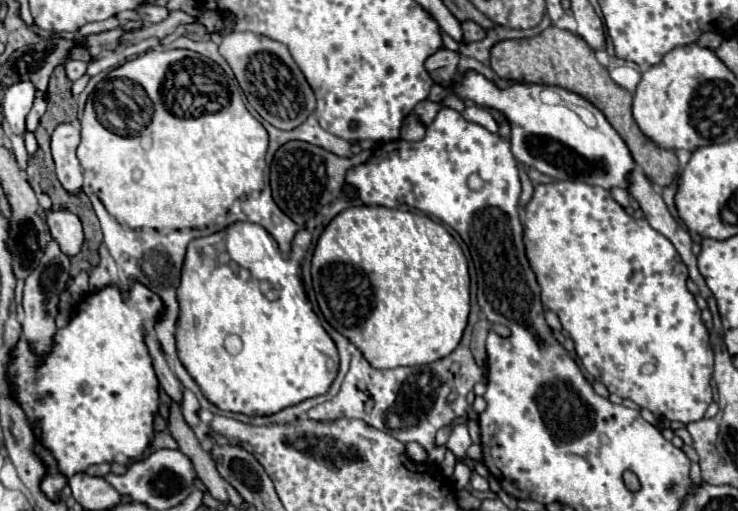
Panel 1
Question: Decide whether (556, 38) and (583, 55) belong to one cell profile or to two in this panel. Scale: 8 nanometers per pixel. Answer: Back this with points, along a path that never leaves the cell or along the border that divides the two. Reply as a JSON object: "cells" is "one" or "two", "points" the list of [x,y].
{"cells":"one","points":[[570,42]]}

